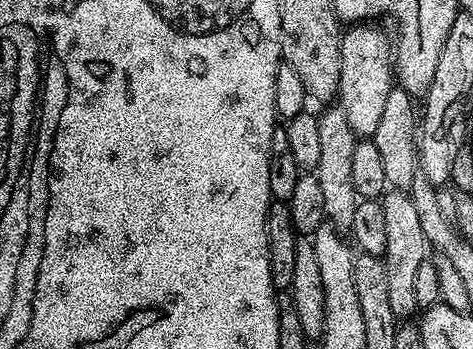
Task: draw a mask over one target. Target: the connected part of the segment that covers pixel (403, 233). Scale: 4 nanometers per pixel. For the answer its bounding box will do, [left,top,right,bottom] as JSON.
[381,188,429,320]

